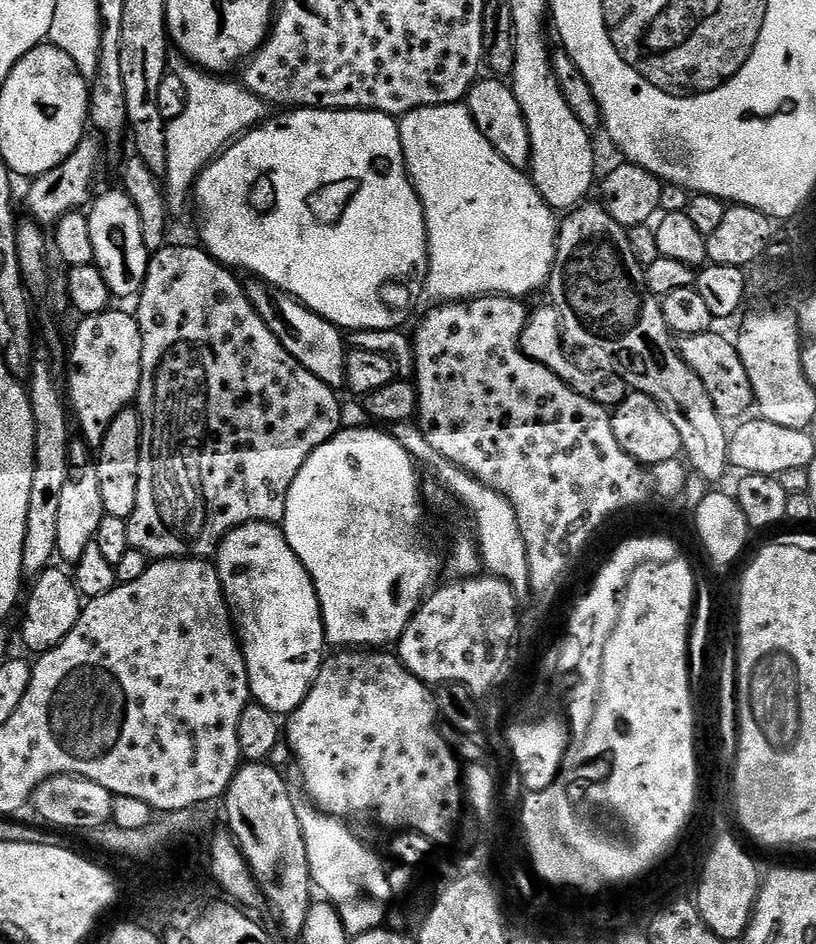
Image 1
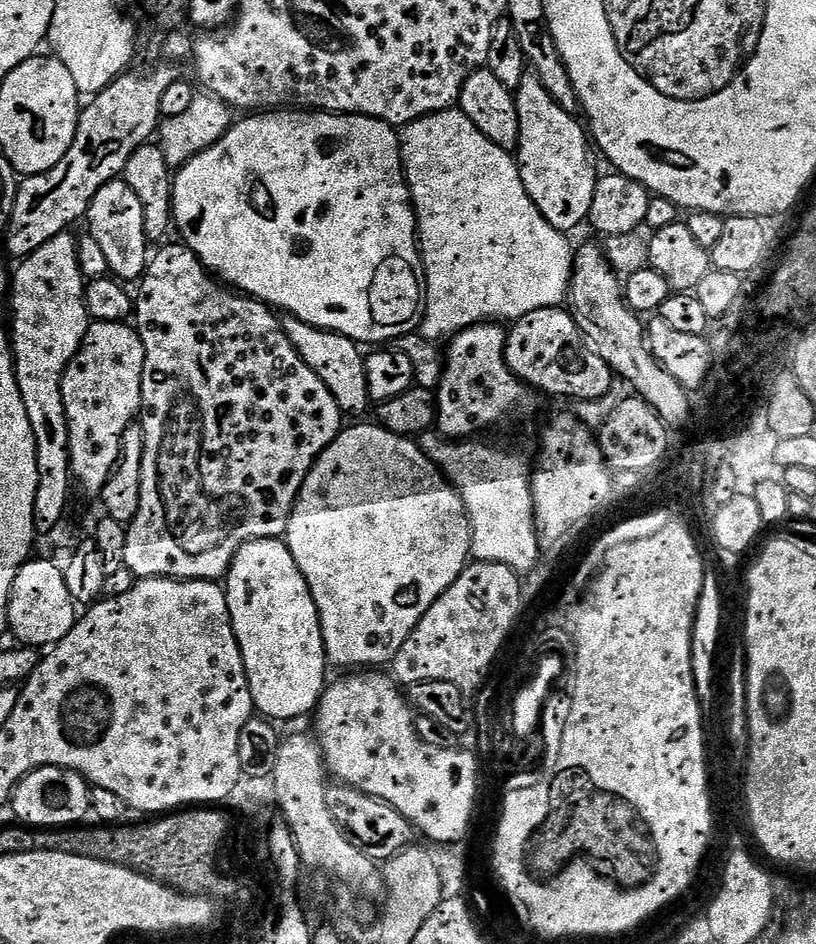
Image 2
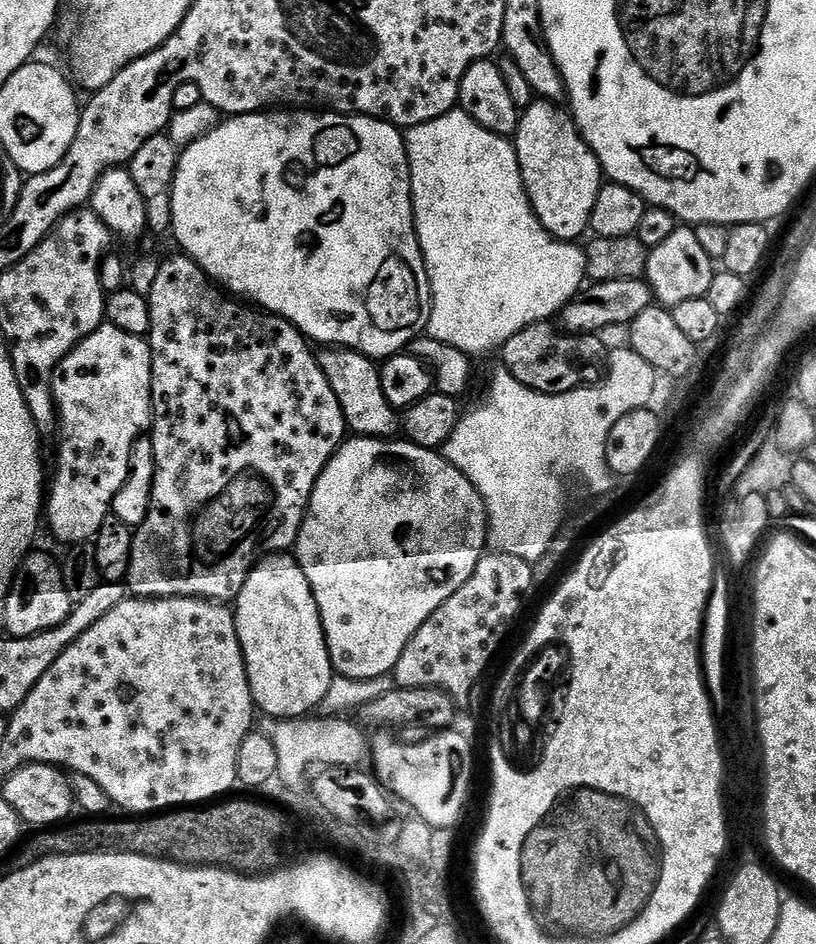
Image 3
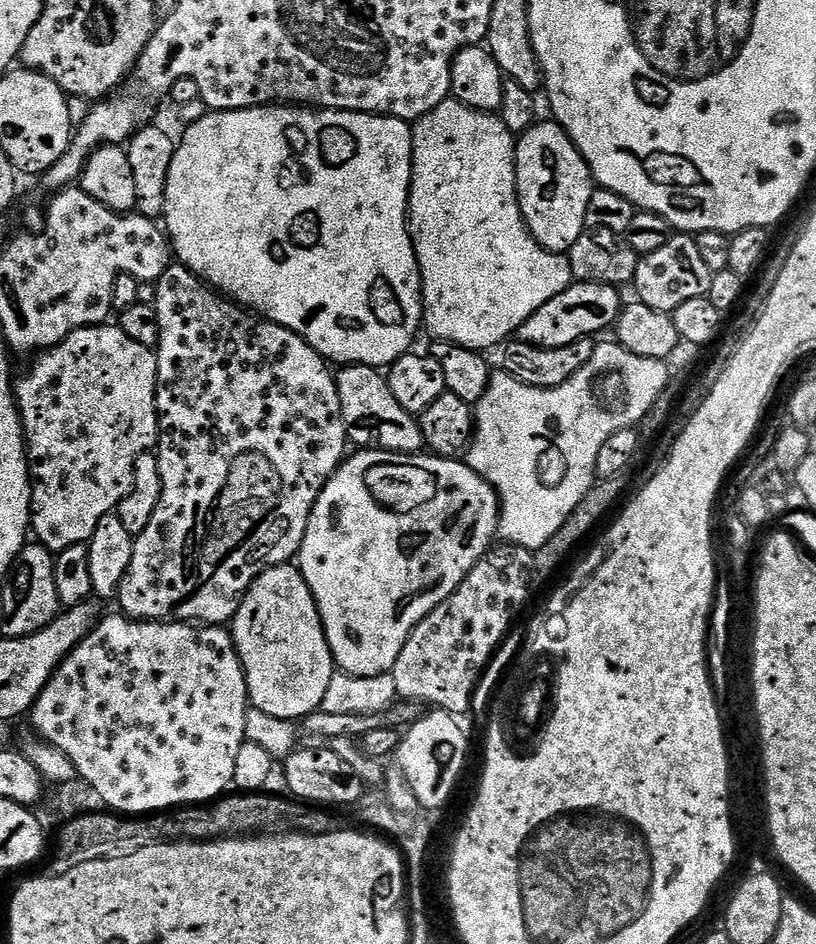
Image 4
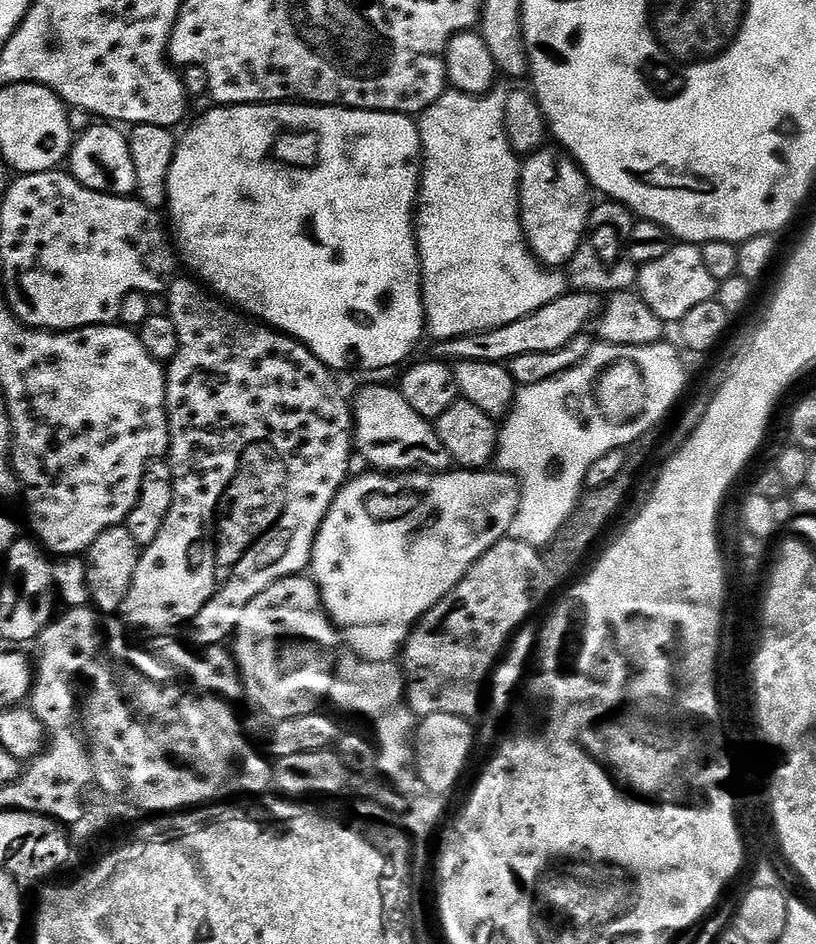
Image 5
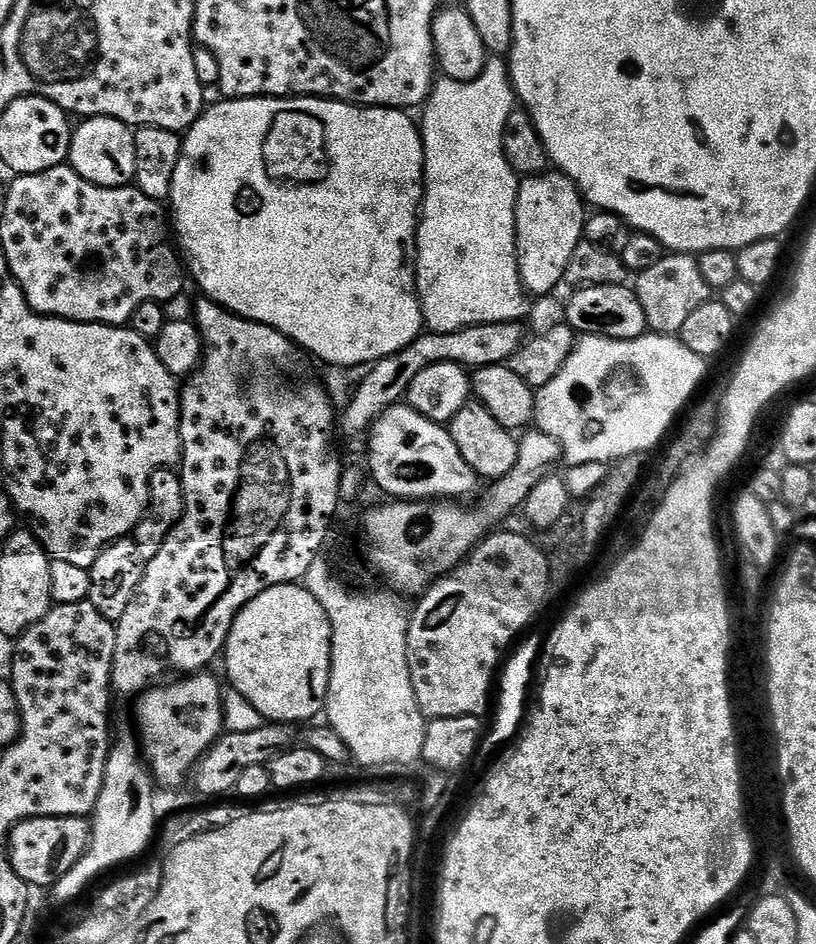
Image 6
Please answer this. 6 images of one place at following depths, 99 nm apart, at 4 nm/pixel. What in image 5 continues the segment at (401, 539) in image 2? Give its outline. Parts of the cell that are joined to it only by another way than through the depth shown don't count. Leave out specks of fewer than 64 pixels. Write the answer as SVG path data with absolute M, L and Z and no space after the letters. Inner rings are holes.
M368 470L365 476L353 475L334 498L334 502L318 530L316 541L312 547L310 565L310 576L316 581L316 587L320 590L320 601L324 604L324 611L328 613L328 619L336 625L337 629L342 630L343 643L345 640L352 647L349 649L355 655L370 662L391 661L393 658L399 657L414 625L450 590L454 590L454 586L458 586L458 582L468 573L470 566L474 562L478 562L478 558L482 558L482 554L486 554L486 550L490 550L511 533L512 523L518 514L519 501L520 481L511 476L509 472L499 470L449 470L446 472L413 470L395 474Z

